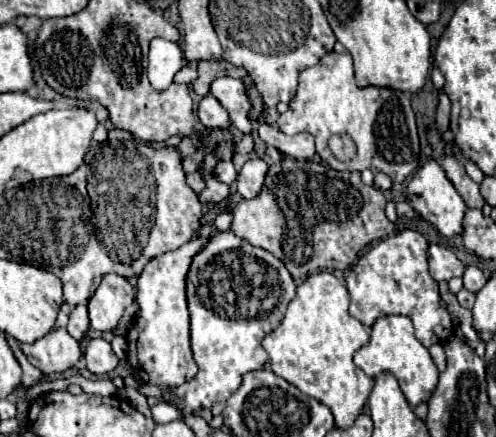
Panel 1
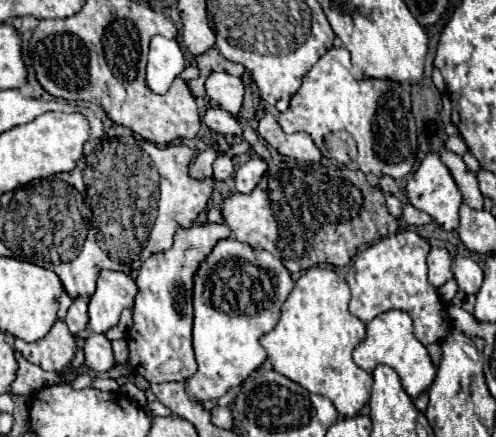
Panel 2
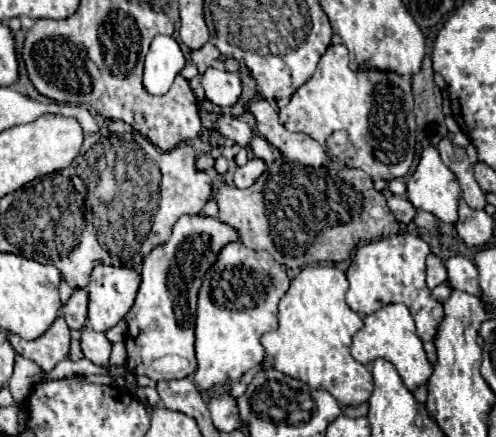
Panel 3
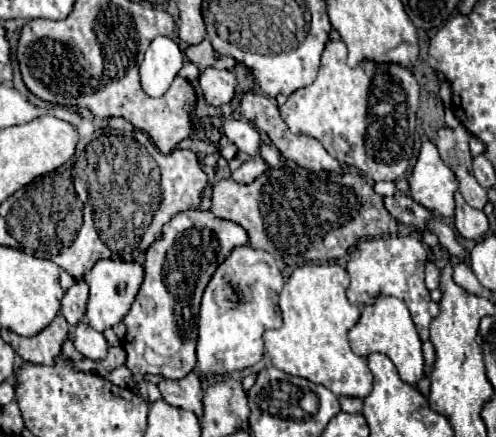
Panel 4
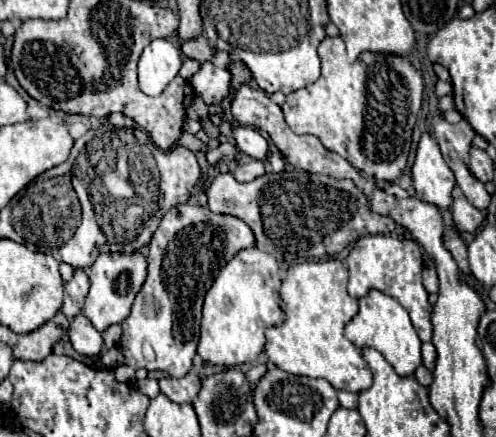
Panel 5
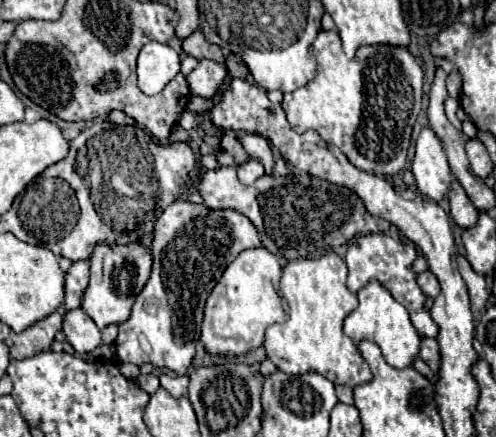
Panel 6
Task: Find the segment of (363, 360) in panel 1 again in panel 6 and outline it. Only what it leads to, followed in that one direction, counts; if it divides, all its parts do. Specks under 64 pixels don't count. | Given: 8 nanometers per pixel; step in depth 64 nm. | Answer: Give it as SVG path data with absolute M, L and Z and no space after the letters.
M370 280L364 288L360 288L358 294L358 306L356 310L352 310L346 320L344 320L344 334L350 336L354 342L360 342L362 338L374 340L386 362L392 364L394 368L406 368L414 362L414 358L418 356L418 348L420 348L420 336L416 332L416 328L410 322L410 314L408 310L396 302L392 298L392 294L378 282L378 280Z

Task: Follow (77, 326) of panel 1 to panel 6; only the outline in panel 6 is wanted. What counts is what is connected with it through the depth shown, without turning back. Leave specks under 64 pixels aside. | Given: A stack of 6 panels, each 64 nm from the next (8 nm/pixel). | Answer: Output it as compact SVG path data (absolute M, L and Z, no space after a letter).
M78 260L72 262L70 270L66 272L66 300L64 300L66 310L74 310L82 304L84 290L88 288L88 272L90 272L88 266L90 266L88 260Z

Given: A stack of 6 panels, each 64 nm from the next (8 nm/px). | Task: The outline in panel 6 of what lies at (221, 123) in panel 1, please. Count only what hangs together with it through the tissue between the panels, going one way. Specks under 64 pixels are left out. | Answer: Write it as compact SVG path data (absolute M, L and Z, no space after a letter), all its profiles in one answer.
M240 134L240 142L244 150L250 154L250 158L260 160L264 164L264 172L270 176L274 174L274 158L270 152L270 144L258 136L258 134Z

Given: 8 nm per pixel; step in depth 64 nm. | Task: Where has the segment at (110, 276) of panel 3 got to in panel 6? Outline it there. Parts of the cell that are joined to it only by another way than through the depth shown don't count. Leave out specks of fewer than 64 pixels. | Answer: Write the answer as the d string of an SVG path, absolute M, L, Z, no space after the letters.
M140 242L124 246L98 244L94 248L90 258L90 282L82 298L82 308L96 322L100 330L106 328L108 324L120 324L128 320L136 296L148 282L150 268L152 268L152 252L148 246Z

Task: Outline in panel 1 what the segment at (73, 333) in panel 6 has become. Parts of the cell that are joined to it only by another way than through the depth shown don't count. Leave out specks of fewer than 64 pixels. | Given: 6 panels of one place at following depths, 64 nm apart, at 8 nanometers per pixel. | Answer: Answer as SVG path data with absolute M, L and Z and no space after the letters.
M92 338L86 352L84 352L84 356L86 356L88 370L96 376L108 374L118 366L118 358L112 352L110 342L104 340L104 338Z

